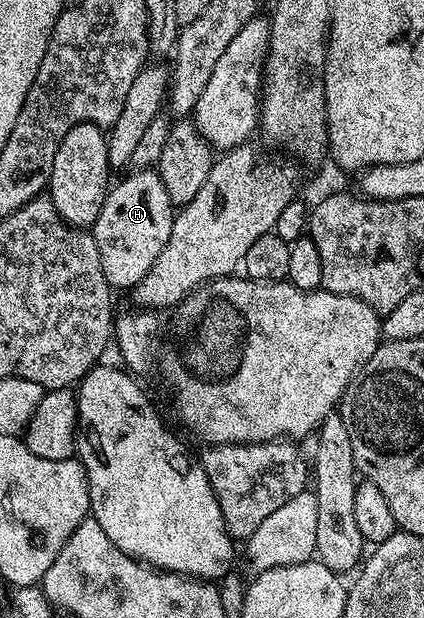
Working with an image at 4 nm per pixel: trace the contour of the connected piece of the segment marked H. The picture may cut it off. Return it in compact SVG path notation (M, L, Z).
M145 167L129 172L129 174L129 177L122 178L117 185L115 182L109 188L108 194L104 196L102 211L98 215L95 225L91 226L90 229L92 237L98 243L98 259L102 259L102 275L106 275L109 286L116 291L119 291L119 289L125 289L125 291L131 290L146 275L146 271L150 271L150 267L154 267L154 259L158 259L158 255L162 255L162 247L166 247L166 239L170 239L170 227L172 226L174 216L172 200L170 199L170 195L166 195L166 187L162 187L162 179L155 168Z

